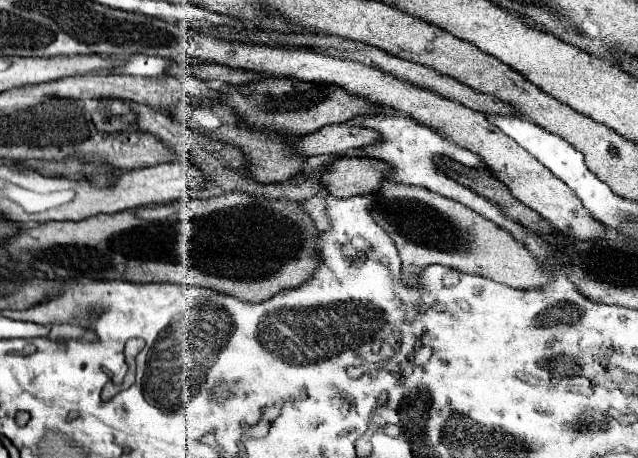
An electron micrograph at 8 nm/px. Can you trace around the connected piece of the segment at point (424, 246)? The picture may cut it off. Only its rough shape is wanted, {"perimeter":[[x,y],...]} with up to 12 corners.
{"perimeter":[[383,179],[371,217],[403,267],[439,263],[517,289],[551,279],[507,231]]}

